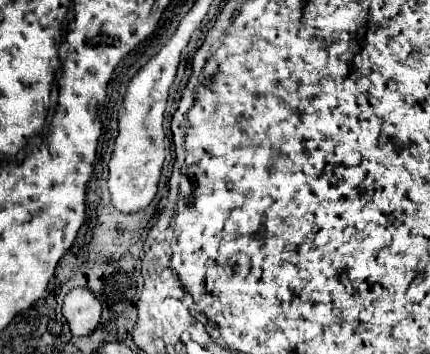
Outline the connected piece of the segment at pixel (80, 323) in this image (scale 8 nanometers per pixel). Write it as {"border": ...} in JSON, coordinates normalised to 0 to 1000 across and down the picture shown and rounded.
{"border":[[[170,816],[147,856],[147,890],[174,952],[212,946],[235,912],[235,856],[207,816]]]}

